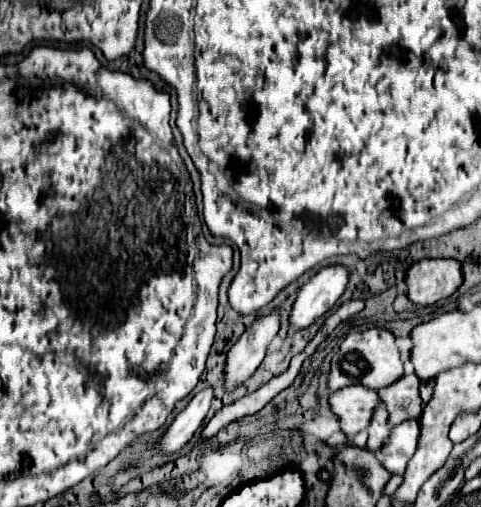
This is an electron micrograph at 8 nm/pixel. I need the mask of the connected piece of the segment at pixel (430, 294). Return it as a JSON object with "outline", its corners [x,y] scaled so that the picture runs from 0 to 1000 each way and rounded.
{"outline":[[[877,511],[865,515],[861,523],[852,523],[852,531],[844,535],[840,558],[848,566],[848,590],[877,606],[877,602],[898,602],[923,586],[936,586],[960,558],[960,542],[956,542],[956,519],[940,515],[940,511]]]}

